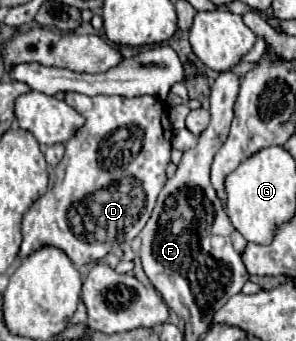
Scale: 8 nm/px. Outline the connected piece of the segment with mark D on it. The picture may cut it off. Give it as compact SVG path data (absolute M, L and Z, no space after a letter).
M66 93L66 103L74 107L82 117L86 117L86 123L66 143L62 161L50 169L48 191L40 199L36 199L24 213L24 241L20 247L20 257L30 255L42 245L54 245L60 247L74 265L84 265L106 257L110 249L118 247L124 241L132 241L144 229L156 205L156 197L166 183L166 167L170 163L172 149L172 125L168 121L166 105L150 95L124 99Z

